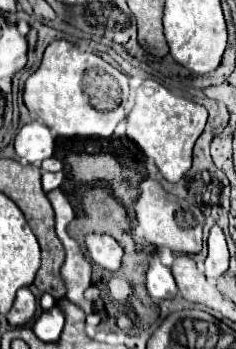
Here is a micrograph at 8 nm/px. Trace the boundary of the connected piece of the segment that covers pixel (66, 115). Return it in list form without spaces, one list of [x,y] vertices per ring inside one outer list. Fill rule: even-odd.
[[[52,41],[44,51],[38,71],[26,79],[24,105],[60,137],[110,137],[116,127],[110,123],[110,115],[106,115],[106,111],[90,107],[90,99],[86,99],[86,91],[82,91],[82,75],[86,75],[86,51],[80,51],[70,41]]]

